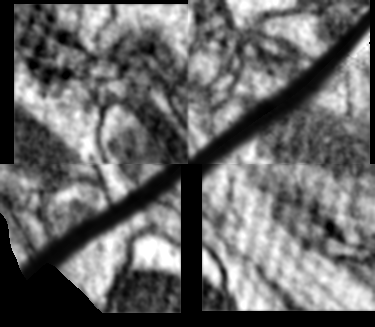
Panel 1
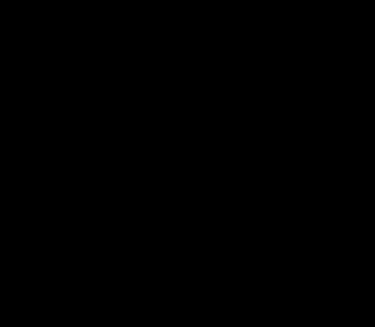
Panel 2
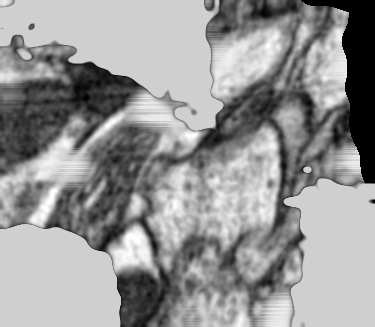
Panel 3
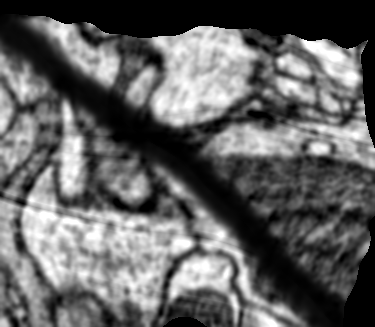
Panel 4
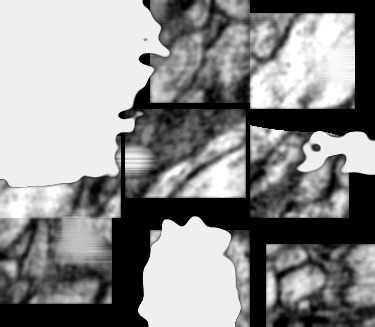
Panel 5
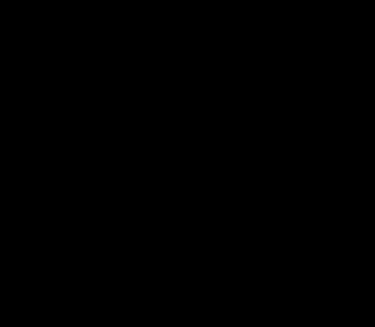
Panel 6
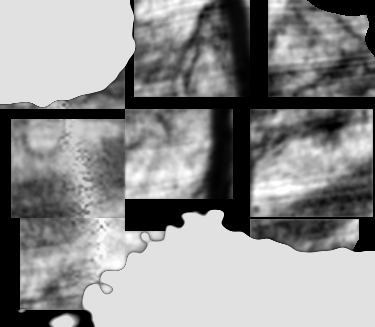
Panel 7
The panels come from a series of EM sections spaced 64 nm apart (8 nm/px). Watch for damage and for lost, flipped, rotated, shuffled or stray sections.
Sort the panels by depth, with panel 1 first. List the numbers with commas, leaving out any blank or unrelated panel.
1, 7, 5, 4, 3

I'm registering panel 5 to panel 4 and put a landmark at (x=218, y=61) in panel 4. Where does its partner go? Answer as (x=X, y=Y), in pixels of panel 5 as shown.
(x=366, y=266)

